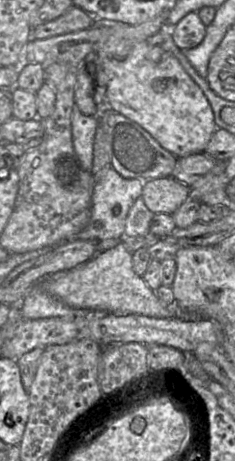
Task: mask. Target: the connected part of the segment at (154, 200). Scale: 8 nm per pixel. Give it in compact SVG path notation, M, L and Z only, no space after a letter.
M173 177L144 181L142 199L154 214L172 215L187 199L190 187Z

